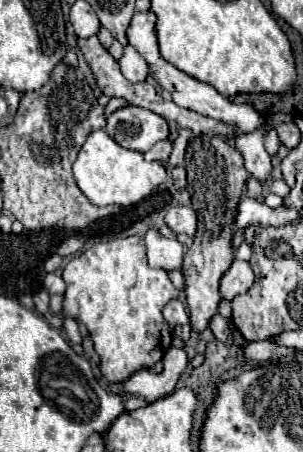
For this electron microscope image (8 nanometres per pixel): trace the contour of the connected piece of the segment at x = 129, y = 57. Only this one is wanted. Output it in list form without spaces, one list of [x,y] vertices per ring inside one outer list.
[[[132,45],[124,47],[124,53],[118,59],[118,65],[120,65],[120,69],[122,69],[122,73],[126,75],[128,81],[138,83],[138,81],[144,81],[146,75],[148,75],[146,61],[140,57],[140,53]]]

